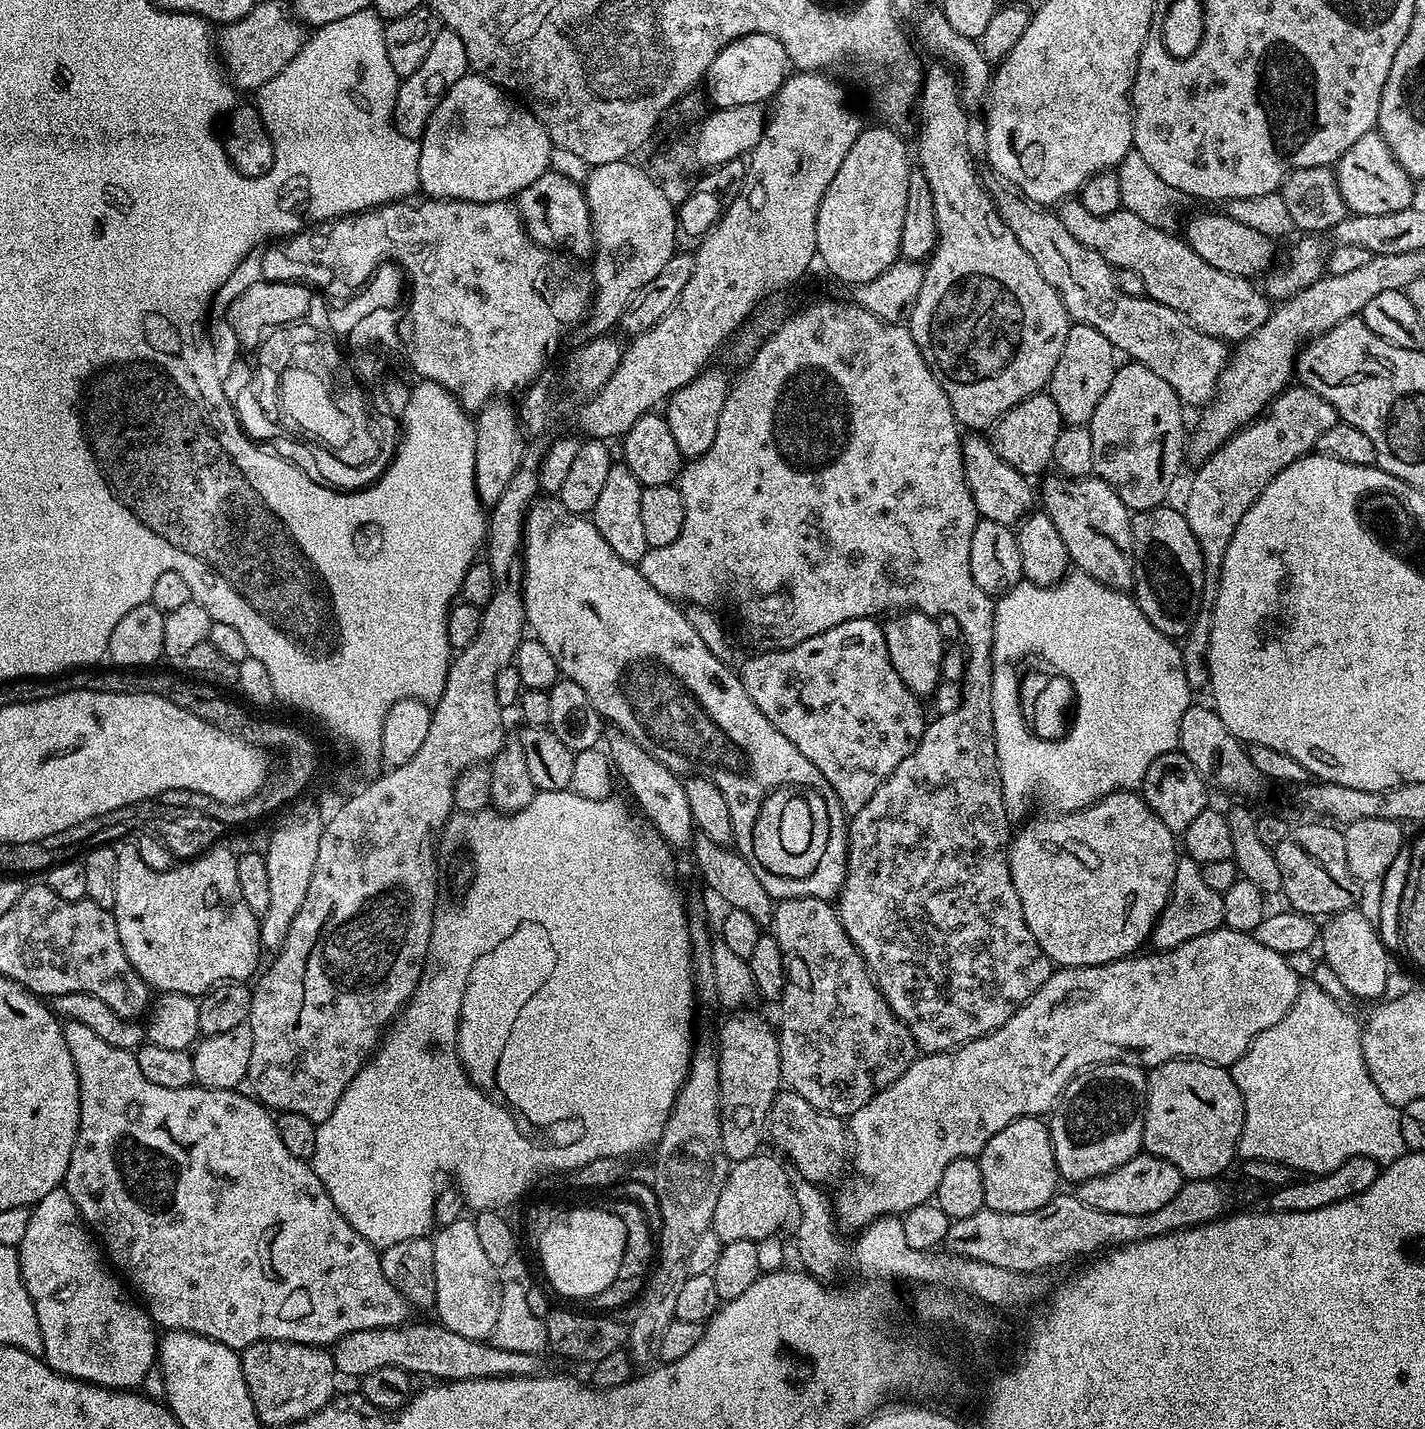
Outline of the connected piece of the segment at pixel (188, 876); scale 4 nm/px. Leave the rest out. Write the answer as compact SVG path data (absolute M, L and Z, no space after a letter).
M132 844L126 845L125 848L121 847L118 851L118 894L114 894L114 906L110 911L116 917L118 938L126 950L126 958L130 962L130 966L134 966L136 973L148 983L149 989L155 990L157 993L177 992L178 994L199 998L208 989L213 988L215 984L248 982L257 975L256 963L260 960L260 952L262 953L260 922L250 910L250 906L246 906L246 898L242 898L242 886L238 886L238 866L234 852L231 852L228 848L220 847L212 846L207 851L201 852L195 859L177 863L177 868L168 868L165 872L151 868L140 857L139 850Z

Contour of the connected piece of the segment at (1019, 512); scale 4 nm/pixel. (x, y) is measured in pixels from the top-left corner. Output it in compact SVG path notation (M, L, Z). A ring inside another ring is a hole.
M965 435L960 445L960 453L964 455L964 477L970 486L974 506L983 519L1016 526L1029 512L1033 511L1034 488L1028 485L1031 484L1029 477L1014 470L1014 466L1002 462L1002 458L998 458L991 439L987 435Z

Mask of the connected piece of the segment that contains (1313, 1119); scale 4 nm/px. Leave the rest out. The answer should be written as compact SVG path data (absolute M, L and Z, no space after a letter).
M1313 982L1305 983L1301 987L1294 1006L1290 1006L1286 1015L1277 1024L1262 1030L1262 1034L1255 1036L1251 1046L1246 1050L1246 1054L1242 1054L1242 1058L1238 1058L1236 1063L1231 1065L1232 1077L1244 1099L1244 1125L1242 1126L1238 1149L1239 1155L1243 1159L1270 1159L1276 1163L1284 1163L1286 1166L1295 1169L1297 1173L1321 1176L1322 1173L1342 1166L1342 1162L1346 1162L1355 1156L1365 1156L1381 1166L1387 1166L1404 1155L1406 1149L1402 1142L1400 1109L1395 1108L1390 1102L1386 1102L1386 1098L1382 1098L1382 1090L1378 1090L1374 1078L1370 1078L1360 1045L1361 1029L1358 1024L1356 1028L1355 1018L1347 1016L1346 1013L1348 1013L1346 1008L1336 1002L1330 994L1323 992Z

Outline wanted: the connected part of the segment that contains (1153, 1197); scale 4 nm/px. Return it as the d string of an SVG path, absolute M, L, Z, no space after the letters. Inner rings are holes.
M1141 1154L1130 1158L1130 1162L1122 1162L1122 1166L1106 1174L1079 1181L1077 1188L1080 1189L1075 1189L1074 1195L1086 1206L1094 1206L1110 1214L1150 1214L1154 1210L1162 1210L1162 1206L1178 1194L1184 1182L1185 1177L1170 1162Z

